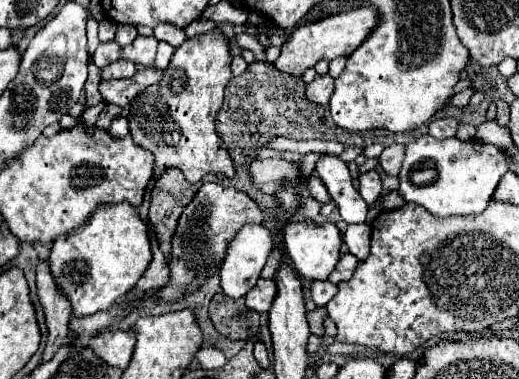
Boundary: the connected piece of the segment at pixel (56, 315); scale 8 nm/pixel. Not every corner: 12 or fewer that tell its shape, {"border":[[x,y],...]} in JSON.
{"border":[[47,259],[37,263],[37,293],[49,329],[43,361],[69,337],[71,305]]}

